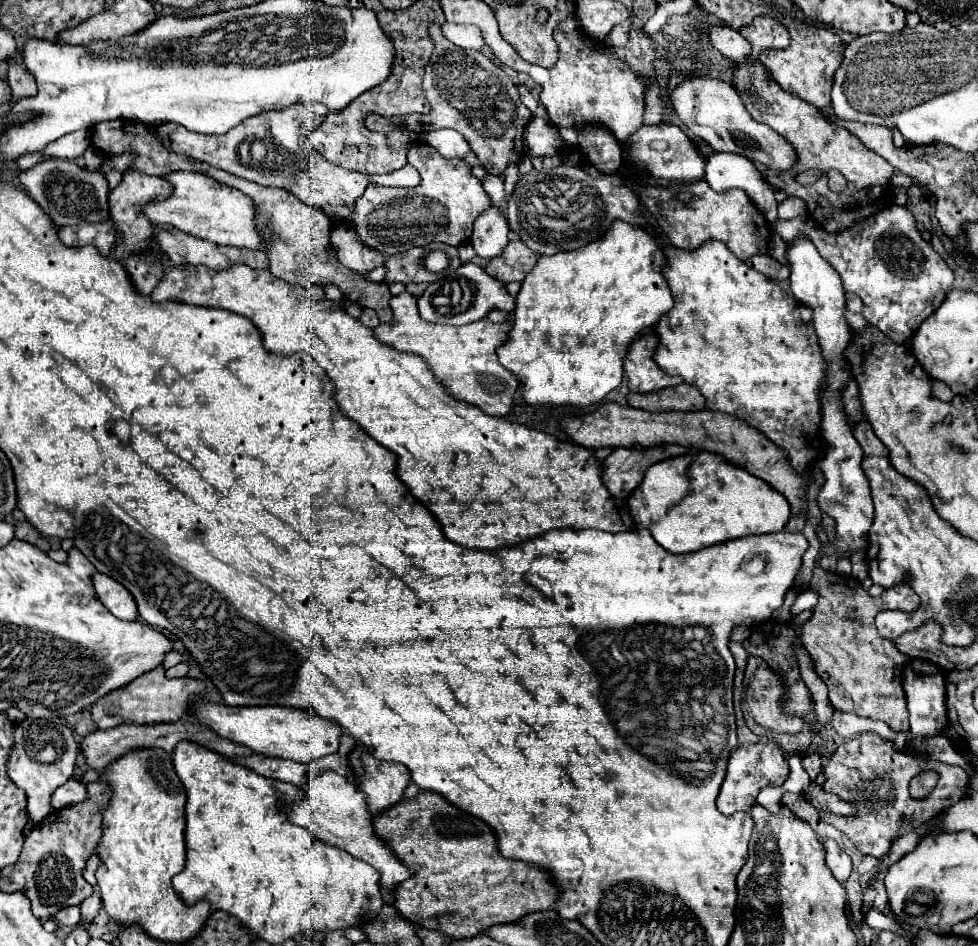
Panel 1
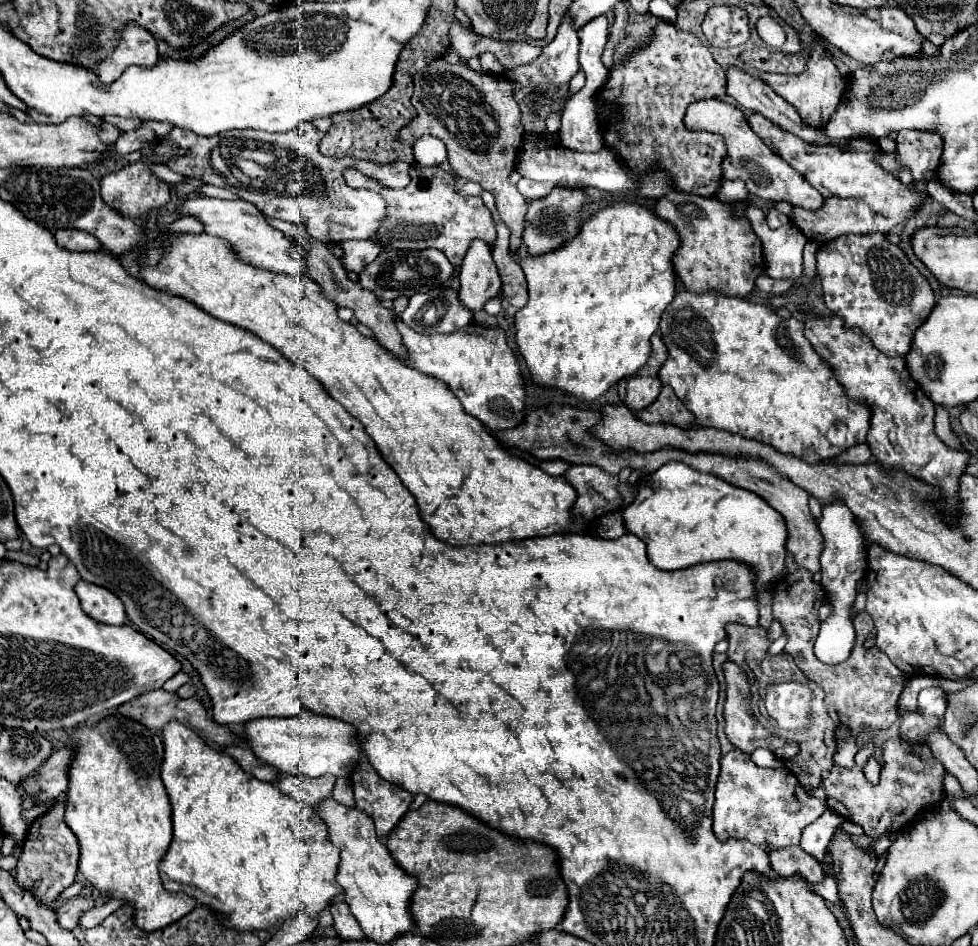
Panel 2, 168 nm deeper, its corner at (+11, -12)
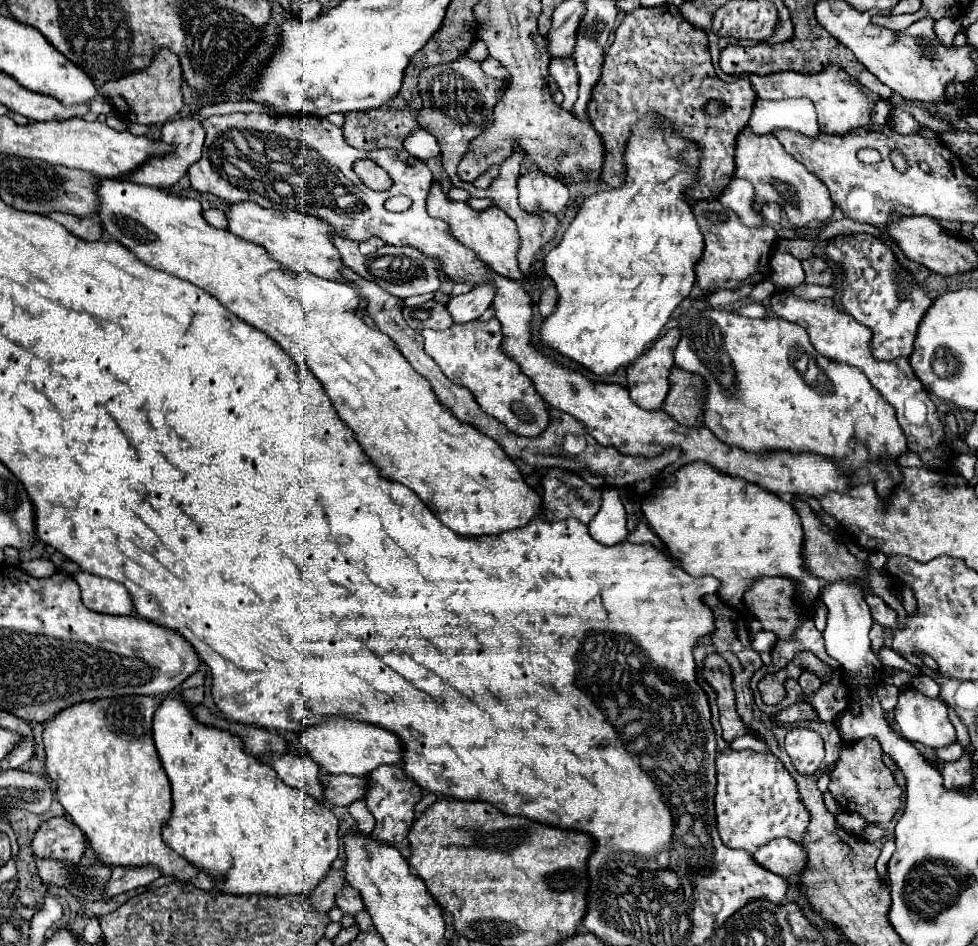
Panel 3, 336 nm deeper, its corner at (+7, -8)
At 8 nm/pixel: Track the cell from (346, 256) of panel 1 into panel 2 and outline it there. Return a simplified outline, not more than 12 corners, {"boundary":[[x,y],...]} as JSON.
{"boundary":[[344,241],[344,267],[360,273],[382,251],[376,241]]}

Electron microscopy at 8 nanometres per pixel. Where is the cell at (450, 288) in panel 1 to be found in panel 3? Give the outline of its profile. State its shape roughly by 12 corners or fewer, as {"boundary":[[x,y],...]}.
{"boundary":[[434,299],[404,307],[416,331],[444,331],[454,325],[446,303]]}

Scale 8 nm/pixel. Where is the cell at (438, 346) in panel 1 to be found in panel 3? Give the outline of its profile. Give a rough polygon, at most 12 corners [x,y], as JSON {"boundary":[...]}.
{"boundary":[[498,319],[422,331],[426,353],[510,431],[544,399],[502,349]]}

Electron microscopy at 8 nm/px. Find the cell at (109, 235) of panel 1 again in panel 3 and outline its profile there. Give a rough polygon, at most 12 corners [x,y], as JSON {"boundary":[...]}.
{"boundary":[[52,213],[54,221],[84,241],[98,241],[102,225],[98,217],[74,217]]}

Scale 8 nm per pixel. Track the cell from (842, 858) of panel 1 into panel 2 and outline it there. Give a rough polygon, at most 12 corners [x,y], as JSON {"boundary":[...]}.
{"boundary":[[800,847],[770,851],[778,877],[818,883],[822,865]]}

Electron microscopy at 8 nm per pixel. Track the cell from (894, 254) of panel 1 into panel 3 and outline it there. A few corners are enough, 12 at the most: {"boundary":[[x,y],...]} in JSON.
{"boundary":[[868,233],[830,239],[842,307],[882,361],[908,357],[932,299]]}

